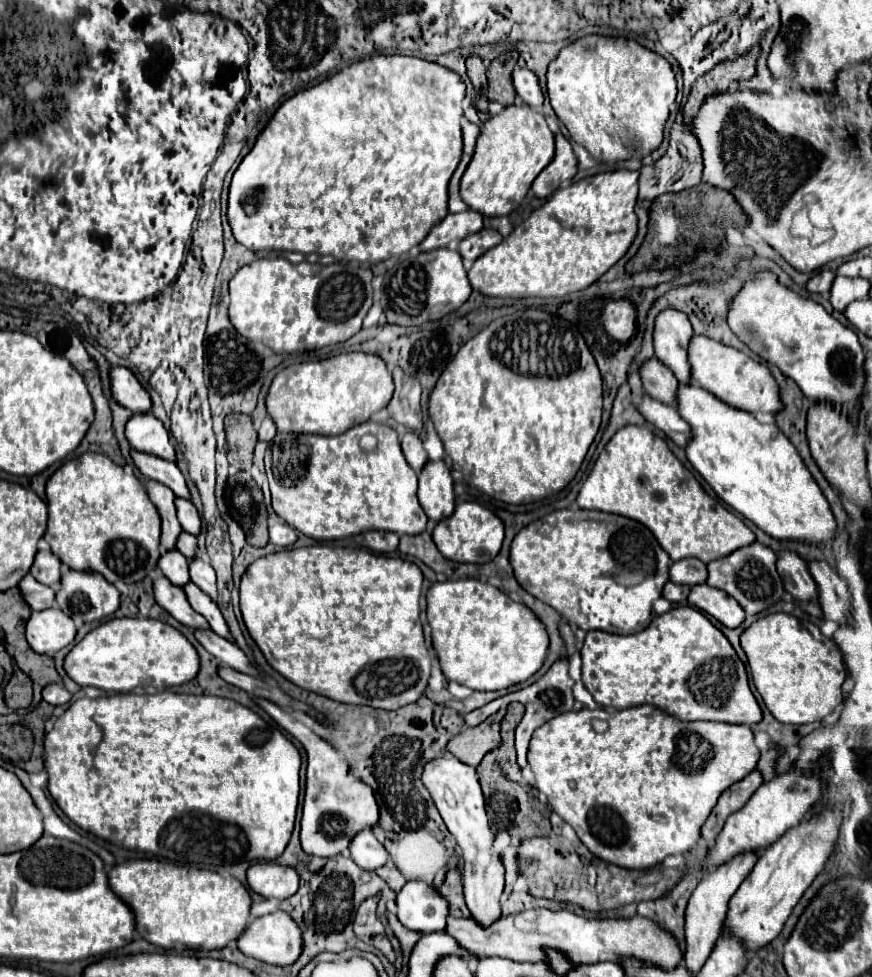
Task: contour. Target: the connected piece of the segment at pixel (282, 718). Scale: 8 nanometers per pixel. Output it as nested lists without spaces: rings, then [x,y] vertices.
[[[255,699],[273,721],[291,733],[307,751],[307,781],[305,781],[305,801],[303,801],[303,819],[301,819],[301,847],[307,855],[317,857],[335,857],[349,849],[349,841],[361,833],[361,829],[373,829],[379,821],[379,807],[373,797],[373,789],[349,771],[339,753],[317,733],[297,721],[293,715],[285,713],[271,701]]]

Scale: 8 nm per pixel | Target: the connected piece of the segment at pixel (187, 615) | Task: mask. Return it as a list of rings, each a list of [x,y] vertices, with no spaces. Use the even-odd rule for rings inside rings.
[[[161,577],[153,583],[153,591],[155,591],[155,599],[157,603],[167,609],[177,621],[181,621],[183,625],[191,627],[191,629],[209,629],[207,621],[193,611],[193,607],[189,605],[183,589],[173,587],[169,579]]]

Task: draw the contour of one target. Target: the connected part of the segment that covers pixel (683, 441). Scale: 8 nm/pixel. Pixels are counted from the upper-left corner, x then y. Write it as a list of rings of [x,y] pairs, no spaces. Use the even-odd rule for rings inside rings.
[[[643,397],[643,401],[639,403],[639,411],[649,423],[661,429],[679,447],[685,447],[689,443],[689,425],[685,425],[683,417],[677,413],[675,407],[663,405],[651,397]]]

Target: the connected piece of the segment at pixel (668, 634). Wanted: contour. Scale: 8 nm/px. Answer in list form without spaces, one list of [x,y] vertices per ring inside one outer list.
[[[679,605],[679,607],[673,607],[669,609],[667,613],[663,615],[657,615],[651,625],[635,635],[613,635],[613,633],[607,633],[607,631],[589,631],[587,637],[585,637],[585,643],[583,643],[583,649],[581,649],[581,657],[583,657],[583,683],[585,687],[589,689],[589,693],[593,695],[593,699],[603,705],[603,707],[615,707],[615,709],[625,709],[625,707],[637,707],[637,705],[655,705],[663,711],[667,711],[669,715],[681,719],[681,721],[697,721],[697,719],[705,719],[705,721],[725,721],[725,723],[747,723],[747,725],[753,725],[757,721],[761,721],[761,709],[755,701],[755,695],[751,693],[749,689],[749,681],[747,681],[747,673],[745,673],[745,665],[739,661],[735,649],[731,647],[731,643],[727,641],[727,637],[701,613],[697,611],[695,607],[689,607],[689,605]]]

